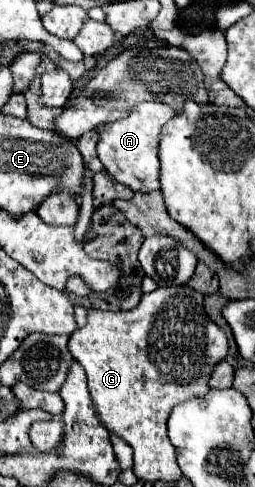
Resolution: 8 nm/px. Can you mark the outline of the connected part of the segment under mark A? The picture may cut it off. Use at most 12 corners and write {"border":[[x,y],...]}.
{"border":[[141,102],[97,144],[133,192],[159,190],[159,134],[177,112]]}

